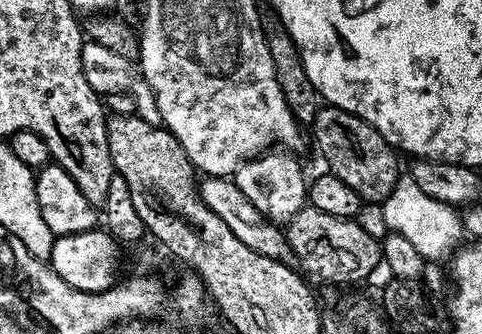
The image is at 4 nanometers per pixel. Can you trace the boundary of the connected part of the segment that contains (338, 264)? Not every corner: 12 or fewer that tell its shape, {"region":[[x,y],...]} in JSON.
{"region":[[307,205],[285,224],[307,276],[358,283],[383,262],[355,218]]}

